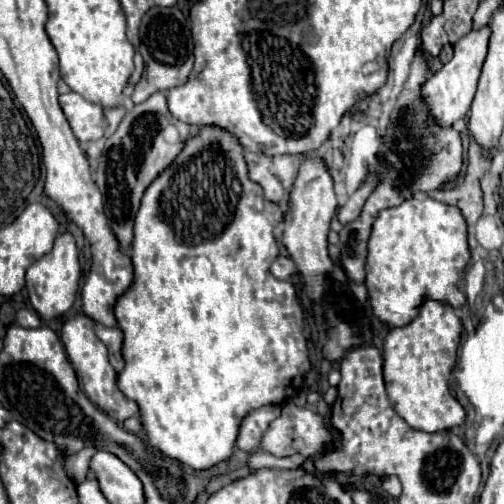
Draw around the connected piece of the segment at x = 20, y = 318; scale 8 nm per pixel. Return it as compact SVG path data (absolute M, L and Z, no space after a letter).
M27 308L19 310L19 312L15 314L15 320L17 320L17 324L23 326L23 328L39 328L39 326L41 326L39 314L37 314L35 310L27 310Z

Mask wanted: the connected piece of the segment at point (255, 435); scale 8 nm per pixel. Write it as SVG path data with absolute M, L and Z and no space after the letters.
M263 406L251 414L247 414L239 428L237 448L251 454L259 450L259 440L263 440L263 432L271 426L271 420L281 416L281 406Z

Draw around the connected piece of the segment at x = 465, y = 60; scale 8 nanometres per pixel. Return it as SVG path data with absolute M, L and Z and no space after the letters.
M485 24L477 30L471 30L467 36L463 36L457 44L455 44L455 54L451 58L451 62L447 62L439 72L431 74L429 80L423 86L423 96L425 102L429 104L431 116L441 124L441 126L449 126L455 124L471 106L471 100L475 96L477 90L477 82L479 82L479 74L481 74L481 66L483 60L487 56L487 44L491 38L491 26Z

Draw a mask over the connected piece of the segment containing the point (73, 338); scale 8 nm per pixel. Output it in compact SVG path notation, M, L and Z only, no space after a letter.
M79 314L71 320L65 322L63 330L61 330L61 340L65 344L65 350L67 350L67 356L75 368L75 374L77 374L77 380L79 380L79 386L81 390L87 394L87 398L99 406L99 410L103 410L107 416L111 416L113 420L117 422L123 422L131 416L137 416L139 410L137 410L137 404L129 398L125 398L117 384L115 384L115 378L117 378L117 372L113 370L113 366L109 364L109 358L107 358L107 348L105 344L95 336L93 332L93 320L85 314Z

